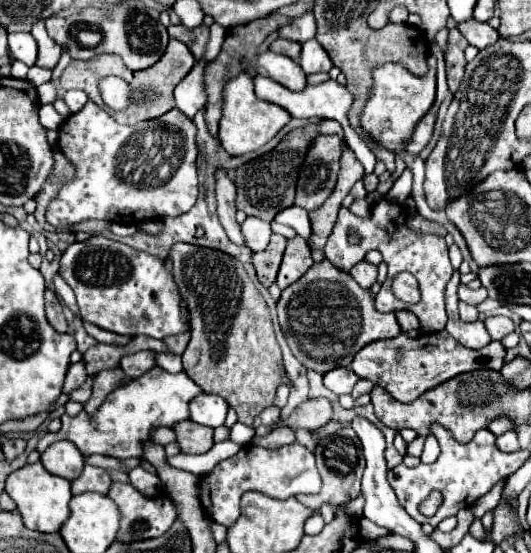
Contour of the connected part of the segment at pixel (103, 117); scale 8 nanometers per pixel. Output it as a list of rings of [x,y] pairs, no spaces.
[[[92,101],[78,113],[72,113],[60,127],[60,151],[76,165],[76,177],[64,185],[58,197],[48,205],[46,219],[54,227],[66,227],[88,219],[108,219],[114,223],[140,223],[148,219],[176,217],[192,209],[198,197],[196,181],[196,125],[180,109],[170,109],[162,117],[136,125],[120,125]]]

